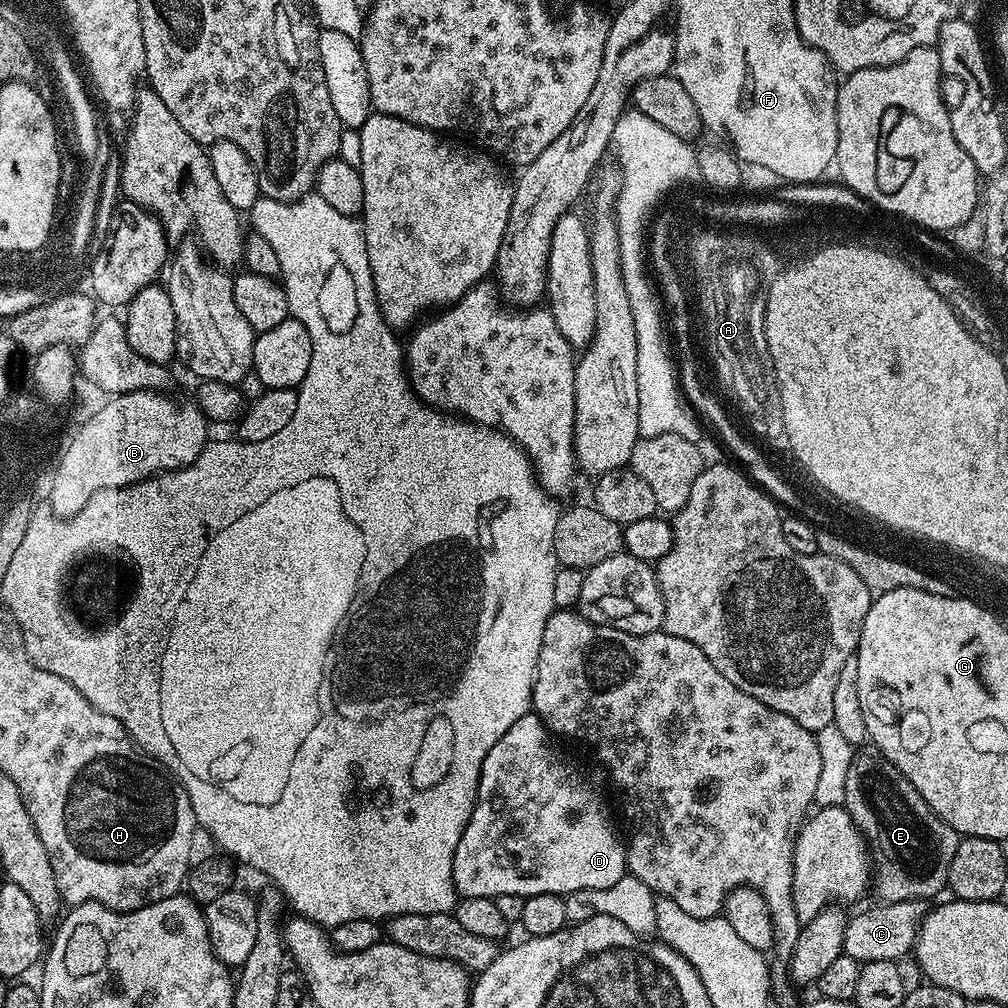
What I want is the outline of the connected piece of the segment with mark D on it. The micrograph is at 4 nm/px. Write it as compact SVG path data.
M529 714L518 718L494 746L490 746L490 754L482 762L482 774L478 782L476 791L476 805L472 811L470 822L466 830L462 830L462 838L458 842L458 850L454 850L454 874L452 881L456 887L457 893L461 897L469 896L478 898L479 896L491 896L493 898L500 895L518 895L525 898L534 894L554 893L556 895L567 895L572 891L584 889L608 889L614 887L616 882L627 873L627 849L617 832L614 830L614 824L610 812L599 792L599 790L556 749L557 741L554 739L548 727L540 721L539 716Z

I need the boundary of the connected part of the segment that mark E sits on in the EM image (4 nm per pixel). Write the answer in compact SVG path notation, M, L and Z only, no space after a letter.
M872 752L853 755L852 765L846 774L846 798L842 805L868 845L871 891L876 891L875 899L885 904L933 898L940 891L945 891L948 864L954 862L954 850L958 850L962 837L924 801L922 794L914 790L912 783L892 763L885 760L883 755Z

